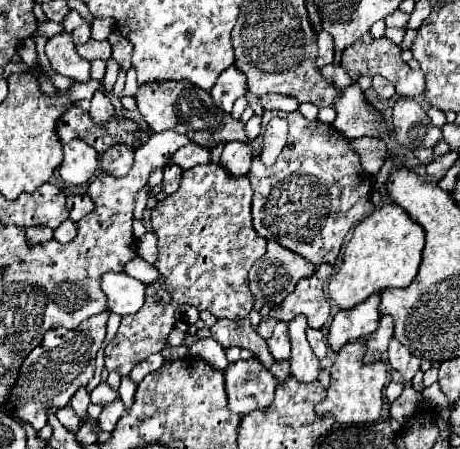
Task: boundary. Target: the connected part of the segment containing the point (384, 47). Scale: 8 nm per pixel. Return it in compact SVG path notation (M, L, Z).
M364 34L358 42L354 42L350 48L346 48L342 52L342 66L344 70L348 70L352 82L356 82L360 76L382 76L388 82L394 84L396 88L396 96L400 98L418 98L424 90L424 74L422 70L412 70L404 60L402 60L402 48L396 46L392 40L388 38L372 38L370 34Z

